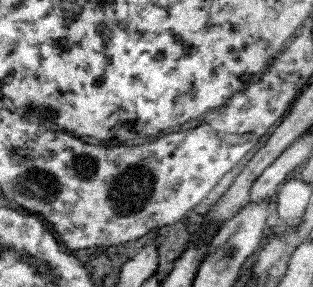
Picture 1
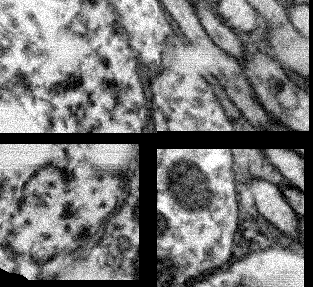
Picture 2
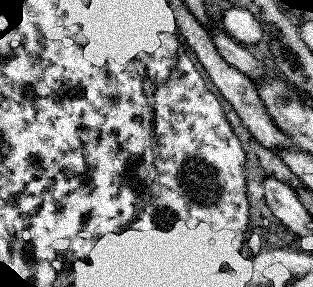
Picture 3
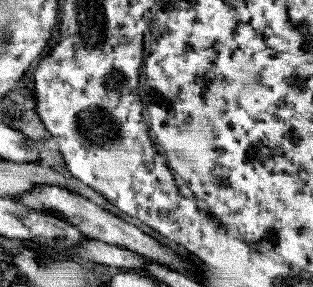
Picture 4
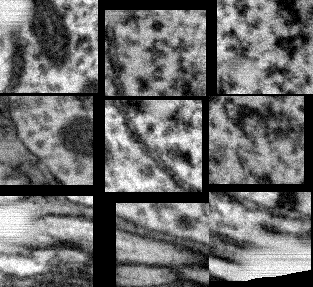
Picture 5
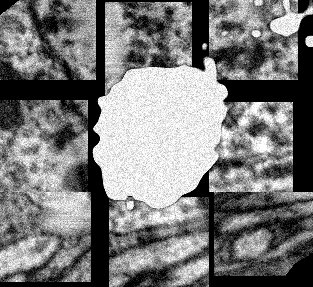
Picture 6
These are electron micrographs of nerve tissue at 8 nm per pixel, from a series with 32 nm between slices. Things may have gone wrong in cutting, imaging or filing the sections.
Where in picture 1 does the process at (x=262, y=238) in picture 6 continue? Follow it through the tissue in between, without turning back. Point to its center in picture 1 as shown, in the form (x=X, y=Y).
(x=292, y=199)

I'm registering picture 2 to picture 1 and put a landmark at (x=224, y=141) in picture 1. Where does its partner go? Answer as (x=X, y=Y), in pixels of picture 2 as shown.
(x=166, y=65)

